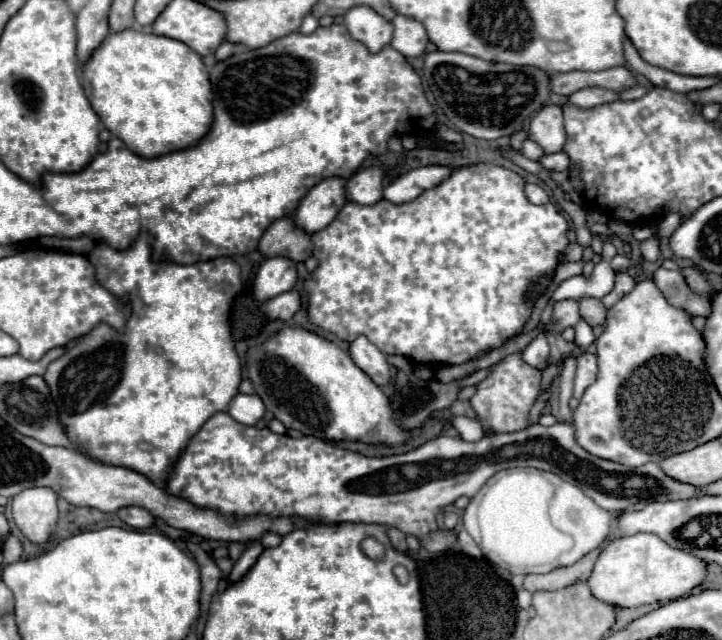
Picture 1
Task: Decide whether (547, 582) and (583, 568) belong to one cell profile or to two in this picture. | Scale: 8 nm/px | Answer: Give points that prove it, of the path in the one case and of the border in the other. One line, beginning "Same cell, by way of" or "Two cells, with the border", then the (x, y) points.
Same cell, by way of (565, 577)

